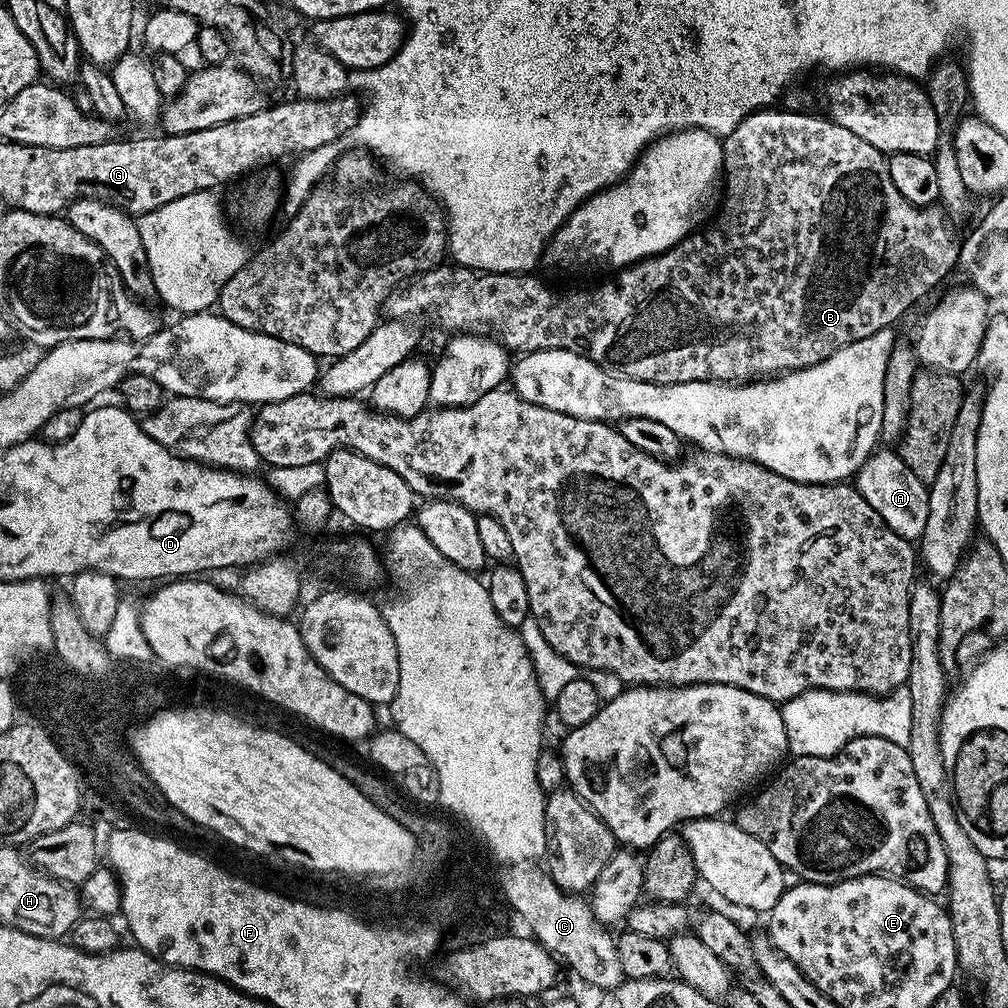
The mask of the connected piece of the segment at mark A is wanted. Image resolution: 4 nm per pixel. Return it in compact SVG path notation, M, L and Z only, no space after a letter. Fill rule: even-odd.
M884 450L888 452L873 451L868 461L860 467L854 477L854 486L874 506L874 510L902 538L913 542L919 541L926 530L926 514L930 514L928 501L928 485L923 484L914 474L908 471L906 462L901 458L899 451Z

